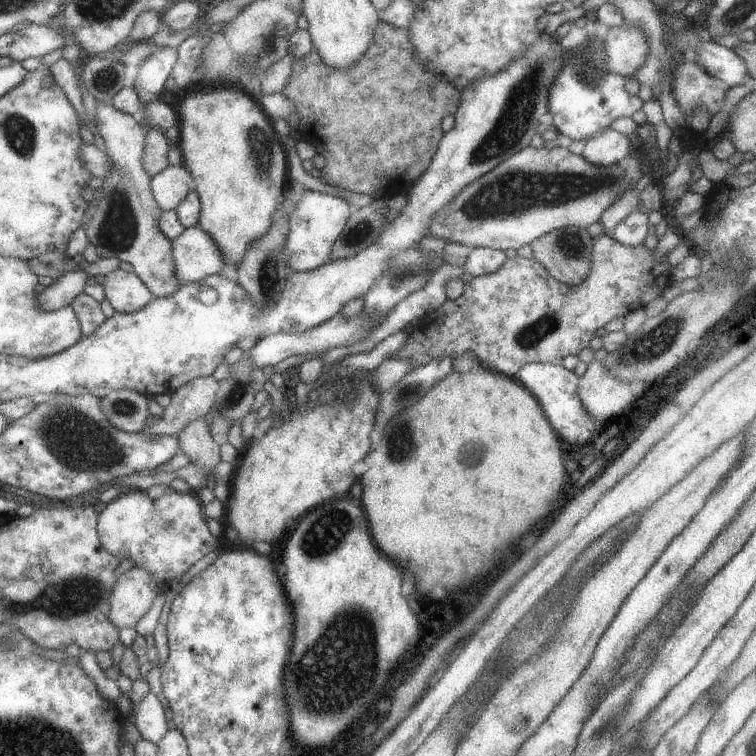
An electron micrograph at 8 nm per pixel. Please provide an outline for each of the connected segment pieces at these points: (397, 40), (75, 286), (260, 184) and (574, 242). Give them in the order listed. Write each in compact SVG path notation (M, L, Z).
M380 19L371 34L371 41L367 46L367 49L359 56L359 59L351 64L348 68L333 69L326 66L323 60L318 56L315 48L312 46L311 50L307 54L303 54L301 57L293 57L290 63L290 74L287 83L279 92L283 97L286 97L290 101L294 114L298 117L298 122L305 124L305 126L313 126L313 134L315 134L315 128L325 128L325 146L315 146L314 152L317 155L319 161L319 180L328 183L339 190L345 190L345 192L353 192L353 194L364 194L372 199L385 199L389 196L398 193L406 193L407 188L413 185L428 168L432 157L435 155L438 143L443 137L443 132L440 128L440 122L443 117L448 114L452 114L456 109L457 102L457 90L448 81L445 81L440 75L437 75L429 67L427 67L422 61L419 61L415 57L415 50L410 44L409 28L394 28Z
M79 264L76 269L67 271L38 295L42 310L53 311L69 305L83 291L89 276L84 267L85 264Z
M227 86L217 89L201 88L201 90L191 90L191 92L187 92L187 94L188 96L185 96L183 102L179 104L181 118L179 118L177 148L180 150L181 154L181 164L190 173L193 191L196 193L200 204L199 218L197 218L195 227L199 228L199 230L203 230L205 234L209 234L209 238L215 242L217 250L219 250L221 256L223 256L223 262L225 262L223 266L224 271L229 272L234 270L234 267L239 264L239 260L243 258L245 250L247 250L255 240L259 240L259 236L263 236L263 232L267 232L267 228L269 228L269 224L271 224L271 214L275 212L275 208L277 208L277 204L279 204L282 198L287 154L271 126L272 120L265 117L264 113L257 107L254 99L241 92L241 89Z
M577 226L561 227L535 237L535 240L528 242L528 246L531 249L531 258L539 262L555 280L566 285L576 285L585 280L591 264L591 238L586 229Z

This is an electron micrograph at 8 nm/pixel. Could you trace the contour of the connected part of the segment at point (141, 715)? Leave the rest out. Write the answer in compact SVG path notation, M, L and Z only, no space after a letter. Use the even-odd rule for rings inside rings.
M151 691L147 692L135 706L131 706L130 719L139 736L153 744L157 744L171 727L165 718L163 706Z

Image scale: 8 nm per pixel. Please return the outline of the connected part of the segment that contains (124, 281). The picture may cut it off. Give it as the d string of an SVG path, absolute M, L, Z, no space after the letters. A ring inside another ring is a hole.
M117 269L103 280L104 299L117 313L133 313L145 307L154 297L143 282L131 272Z

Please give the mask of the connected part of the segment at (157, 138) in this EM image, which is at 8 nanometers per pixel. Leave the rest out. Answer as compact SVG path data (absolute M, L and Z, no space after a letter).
M154 127L147 130L142 147L141 165L150 178L168 166L166 155L169 149L164 132Z

